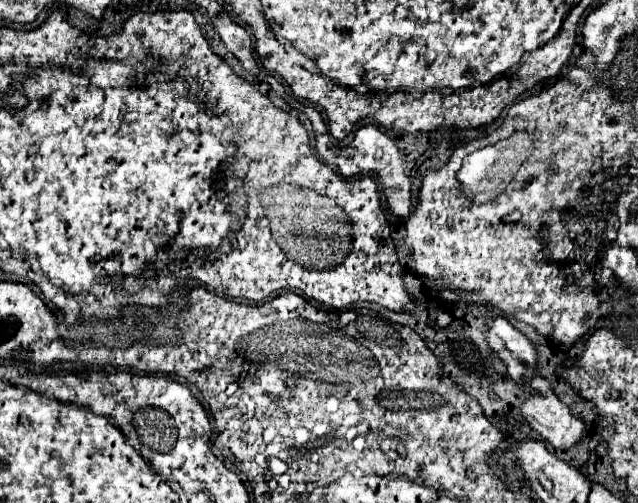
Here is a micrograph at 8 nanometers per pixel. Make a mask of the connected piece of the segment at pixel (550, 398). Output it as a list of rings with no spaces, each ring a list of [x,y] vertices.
[[[534,376],[532,386],[540,392],[540,396],[528,396],[520,412],[534,428],[534,432],[552,448],[570,450],[586,434],[586,424],[576,418],[564,402],[556,398],[546,378]]]

